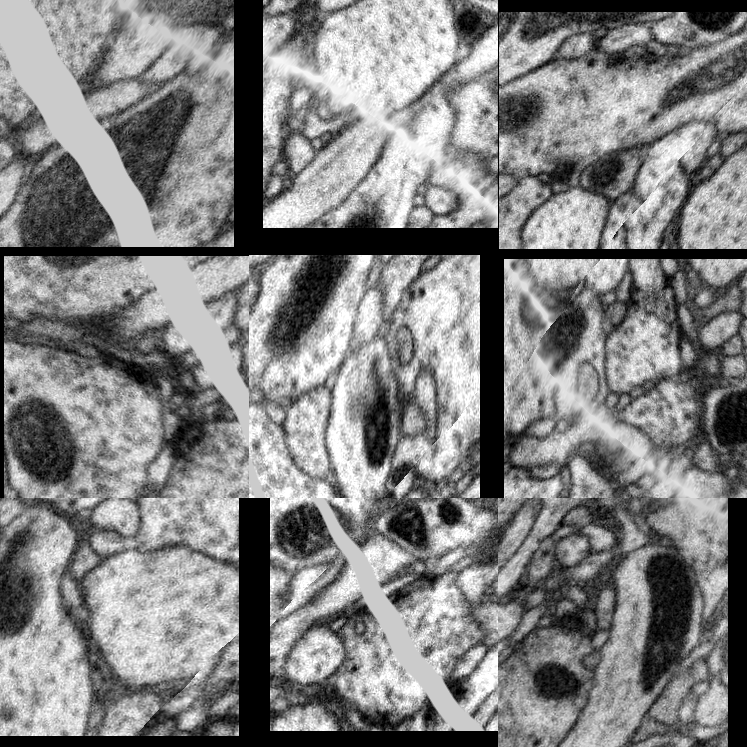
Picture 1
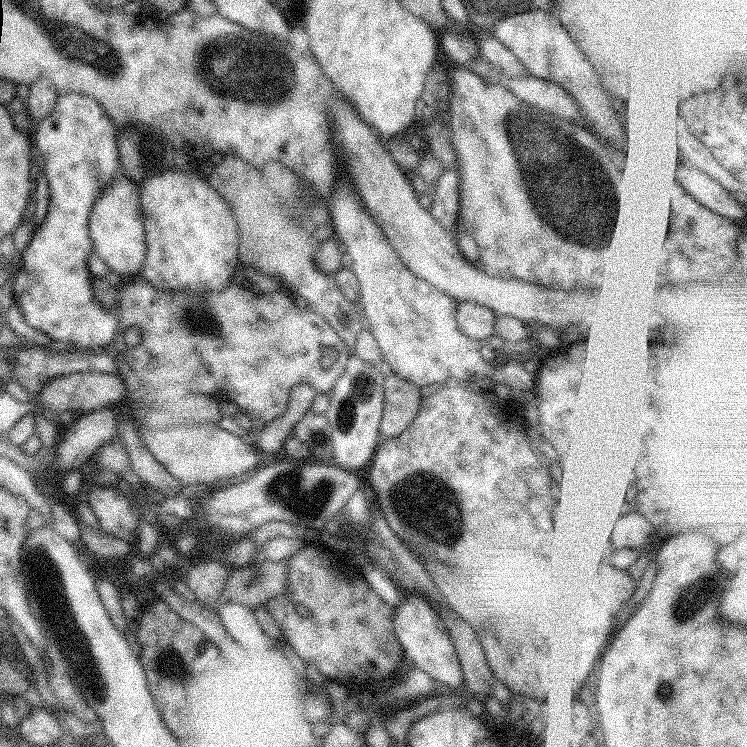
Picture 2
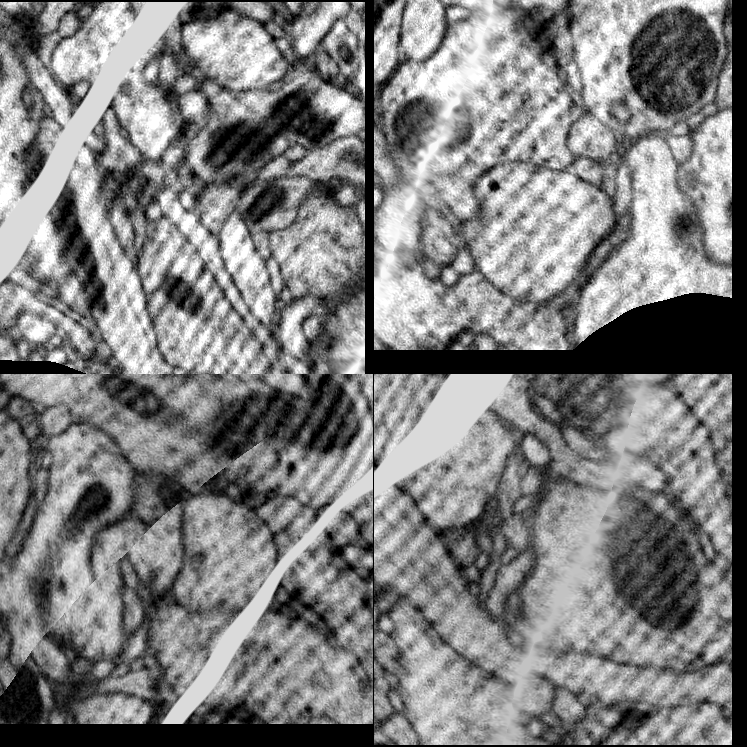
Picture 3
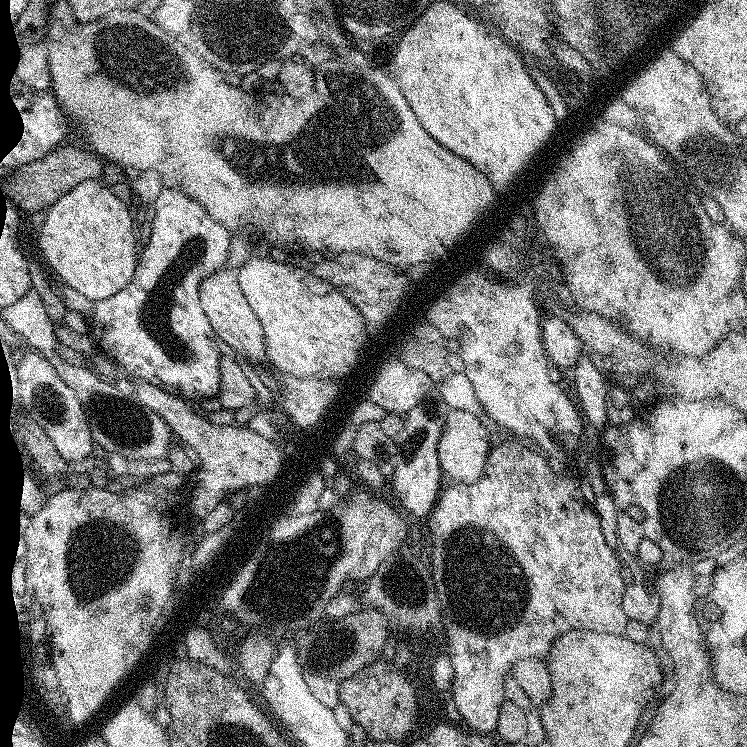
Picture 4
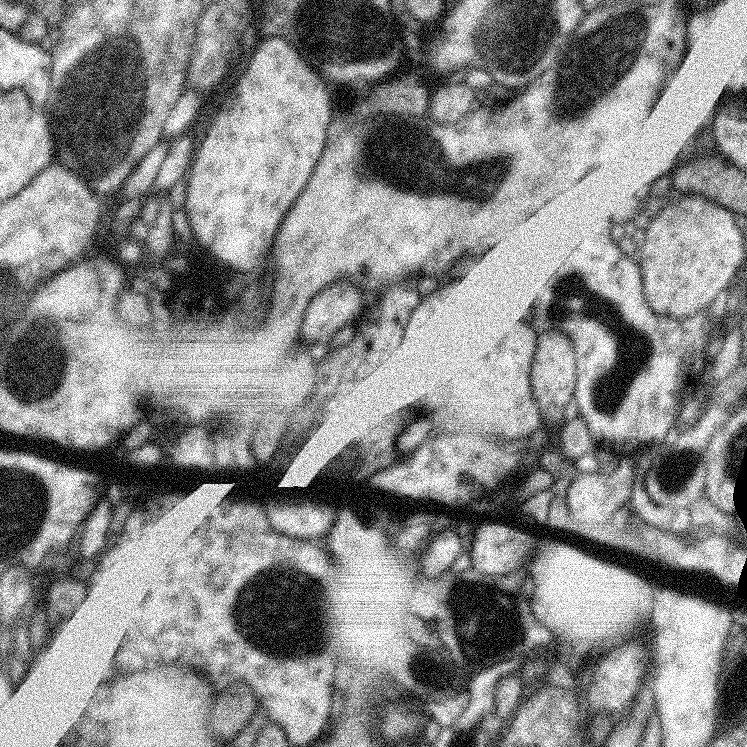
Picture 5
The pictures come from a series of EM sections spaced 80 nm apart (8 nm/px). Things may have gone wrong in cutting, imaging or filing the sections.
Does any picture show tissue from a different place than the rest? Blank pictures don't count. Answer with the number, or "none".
none

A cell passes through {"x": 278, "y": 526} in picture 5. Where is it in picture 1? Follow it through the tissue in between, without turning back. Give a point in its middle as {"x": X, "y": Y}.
{"x": 304, "y": 430}

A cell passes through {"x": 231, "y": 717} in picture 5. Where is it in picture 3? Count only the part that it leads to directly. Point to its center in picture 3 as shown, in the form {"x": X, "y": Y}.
{"x": 458, "y": 193}

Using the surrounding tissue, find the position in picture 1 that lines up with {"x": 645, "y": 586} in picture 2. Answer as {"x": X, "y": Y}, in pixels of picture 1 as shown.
{"x": 64, "y": 584}

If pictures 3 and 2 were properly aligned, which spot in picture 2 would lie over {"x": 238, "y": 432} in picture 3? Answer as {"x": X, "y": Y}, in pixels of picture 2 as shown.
{"x": 206, "y": 69}

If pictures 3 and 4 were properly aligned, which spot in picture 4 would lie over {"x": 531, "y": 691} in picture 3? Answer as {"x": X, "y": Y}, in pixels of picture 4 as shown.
{"x": 556, "y": 337}

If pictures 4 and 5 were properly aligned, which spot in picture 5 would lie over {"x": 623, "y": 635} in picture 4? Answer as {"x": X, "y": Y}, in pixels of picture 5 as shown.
{"x": 121, "y": 668}

